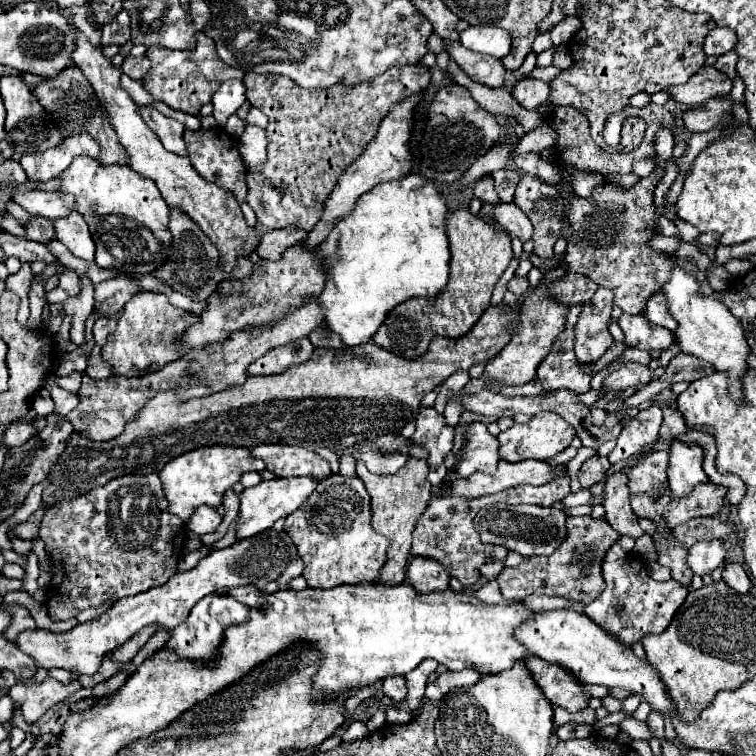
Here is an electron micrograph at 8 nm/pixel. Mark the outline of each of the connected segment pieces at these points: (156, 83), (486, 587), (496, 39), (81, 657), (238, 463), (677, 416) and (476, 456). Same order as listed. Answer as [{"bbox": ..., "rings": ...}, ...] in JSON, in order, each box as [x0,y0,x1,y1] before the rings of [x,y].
[{"bbox":[142,31,244,115],"rings":[[[202,31],[196,33],[196,47],[188,51],[174,51],[166,47],[150,47],[150,69],[146,79],[142,79],[142,87],[154,97],[154,101],[166,103],[174,111],[184,111],[190,115],[198,115],[200,107],[212,99],[212,93],[226,79],[242,79],[244,71],[228,67],[222,59],[218,59],[214,41],[210,41]]]},{"bbox":[474,579,510,603],"rings":[[[492,579],[492,581],[486,581],[480,589],[474,591],[474,595],[476,595],[480,601],[486,601],[486,603],[510,603],[510,601],[506,601],[504,597],[500,597],[500,591],[498,591],[494,579]]]},{"bbox":[460,25,510,59],"rings":[[[494,25],[468,27],[460,33],[460,43],[474,53],[486,53],[496,59],[502,59],[510,53],[510,35]]]},{"bbox":[14,529,298,675],"rings":[[[268,529],[250,539],[234,543],[232,547],[214,549],[210,555],[200,559],[200,563],[194,569],[176,573],[174,577],[168,579],[168,583],[164,583],[160,587],[152,587],[134,597],[118,599],[118,601],[114,601],[112,609],[108,609],[100,617],[96,617],[88,623],[76,625],[74,629],[70,629],[66,633],[32,629],[32,631],[20,633],[14,643],[44,669],[62,667],[62,669],[68,669],[74,673],[94,675],[100,669],[100,663],[106,657],[106,653],[112,653],[114,649],[122,647],[142,627],[156,623],[158,627],[172,629],[172,627],[180,625],[182,621],[186,621],[194,603],[198,599],[202,599],[206,593],[224,591],[224,589],[232,589],[232,587],[246,585],[246,583],[252,583],[260,591],[264,591],[266,583],[276,581],[280,577],[280,573],[286,569],[286,565],[290,565],[290,561],[294,561],[296,555],[298,555],[296,545],[286,531]]]},{"bbox":[160,447,266,523],"rings":[[[206,447],[206,449],[194,449],[190,453],[184,453],[182,457],[176,457],[174,461],[166,463],[160,471],[160,479],[164,485],[164,495],[168,499],[168,509],[172,515],[178,515],[184,523],[190,519],[194,509],[198,505],[210,505],[220,507],[224,501],[226,489],[230,489],[246,471],[264,469],[266,465],[260,459],[250,457],[250,449],[246,447]]]},{"bbox":[660,405,686,439],"rings":[[[662,405],[662,411],[664,411],[664,423],[660,427],[662,439],[674,439],[678,433],[686,431],[686,425],[684,425],[680,411],[676,411],[672,405]]]},{"bbox":[456,421,498,479],"rings":[[[470,421],[466,425],[456,425],[456,431],[462,429],[462,447],[460,447],[460,457],[456,461],[456,475],[466,479],[474,471],[484,471],[484,473],[494,473],[496,463],[498,463],[498,439],[490,435],[486,425],[482,421]]]}]

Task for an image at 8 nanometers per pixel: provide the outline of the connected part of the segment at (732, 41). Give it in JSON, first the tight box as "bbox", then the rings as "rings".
{"bbox":[704,27,736,55],"rings":[[[716,27],[712,29],[708,35],[706,35],[706,41],[704,41],[704,53],[706,55],[724,55],[728,51],[732,51],[736,47],[736,33],[732,29],[726,29],[726,27]]]}

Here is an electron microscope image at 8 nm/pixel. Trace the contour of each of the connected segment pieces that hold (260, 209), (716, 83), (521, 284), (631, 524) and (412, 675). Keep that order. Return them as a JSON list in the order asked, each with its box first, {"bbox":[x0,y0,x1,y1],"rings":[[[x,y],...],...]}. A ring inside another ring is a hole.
[{"bbox":[244,65,430,229],"rings":[[[410,65],[410,67],[392,67],[386,73],[362,83],[362,85],[332,85],[330,89],[302,89],[294,81],[290,81],[284,75],[272,75],[272,73],[252,73],[248,71],[244,75],[246,85],[246,97],[248,101],[264,111],[268,115],[268,161],[260,169],[252,169],[246,177],[248,185],[248,205],[254,209],[258,221],[266,229],[280,229],[286,225],[298,225],[300,229],[312,229],[316,221],[320,219],[324,199],[334,189],[342,169],[358,157],[366,143],[374,139],[374,133],[378,131],[380,121],[386,117],[390,107],[422,89],[430,83],[430,73],[422,65]]]},{"bbox":[666,65,732,107],"rings":[[[704,65],[702,69],[698,69],[698,73],[694,73],[694,77],[690,77],[688,83],[672,85],[670,89],[666,89],[666,93],[676,103],[698,107],[714,95],[728,95],[730,89],[732,79],[728,79],[726,73],[720,73],[716,67]],[[722,75],[724,75],[724,87],[722,87]]]},{"bbox":[506,277,528,295],"rings":[[[514,277],[514,279],[510,279],[510,283],[508,283],[508,287],[506,287],[510,293],[514,293],[514,295],[524,295],[526,291],[528,291],[528,279],[526,277]]]},{"bbox":[606,471,644,539],"rings":[[[616,471],[606,477],[606,521],[620,533],[620,535],[630,535],[634,539],[644,535],[644,529],[638,523],[636,513],[632,513],[630,507],[630,491],[626,485],[626,473]]]},{"bbox":[406,659,438,711],"rings":[[[426,659],[422,661],[422,665],[418,665],[418,669],[410,671],[406,675],[406,683],[408,683],[408,697],[406,697],[406,707],[416,711],[422,707],[424,703],[424,689],[428,683],[428,675],[434,673],[438,667],[438,663],[434,659]]]}]

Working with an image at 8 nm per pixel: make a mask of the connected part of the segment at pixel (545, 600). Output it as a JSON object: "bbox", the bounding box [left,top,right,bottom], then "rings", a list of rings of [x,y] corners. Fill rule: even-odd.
{"bbox":[522,597,584,613],"rings":[[[528,597],[522,601],[524,605],[530,605],[532,609],[548,611],[548,609],[574,609],[578,613],[584,613],[584,603],[576,603],[564,597]]]}

